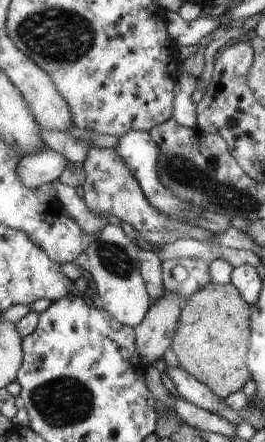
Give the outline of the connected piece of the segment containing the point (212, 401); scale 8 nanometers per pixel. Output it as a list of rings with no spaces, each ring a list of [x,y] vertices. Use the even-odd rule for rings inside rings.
[[[168,366],[167,373],[180,398],[212,414],[224,409],[224,401],[182,367]]]

